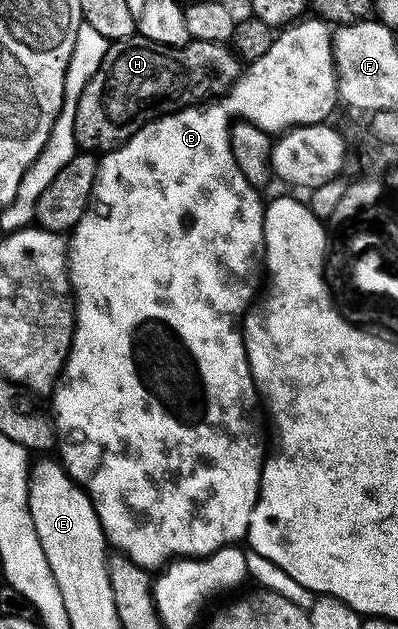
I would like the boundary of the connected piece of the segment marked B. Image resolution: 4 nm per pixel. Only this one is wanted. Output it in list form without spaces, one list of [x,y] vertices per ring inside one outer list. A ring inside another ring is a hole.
[[[303,17],[297,23],[281,28],[272,41],[272,49],[268,49],[268,53],[264,53],[264,57],[260,57],[255,63],[249,64],[233,87],[217,101],[191,105],[171,111],[168,115],[159,115],[145,123],[127,143],[122,143],[101,156],[90,208],[68,235],[70,283],[75,302],[74,340],[62,369],[62,378],[52,392],[52,418],[57,462],[88,493],[96,509],[96,517],[100,517],[107,544],[115,552],[136,561],[136,565],[147,569],[161,569],[179,557],[201,559],[204,555],[219,551],[221,547],[238,545],[246,539],[246,531],[252,521],[252,509],[256,505],[258,490],[262,484],[264,450],[262,451],[262,423],[258,420],[260,396],[250,372],[246,342],[242,340],[242,320],[259,294],[258,278],[263,278],[264,275],[266,213],[264,199],[258,196],[261,195],[259,188],[243,179],[240,169],[234,163],[230,148],[230,128],[235,121],[245,121],[268,133],[285,133],[291,127],[326,123],[334,106],[339,106],[339,103],[338,71],[334,67],[331,24],[319,17]]]

